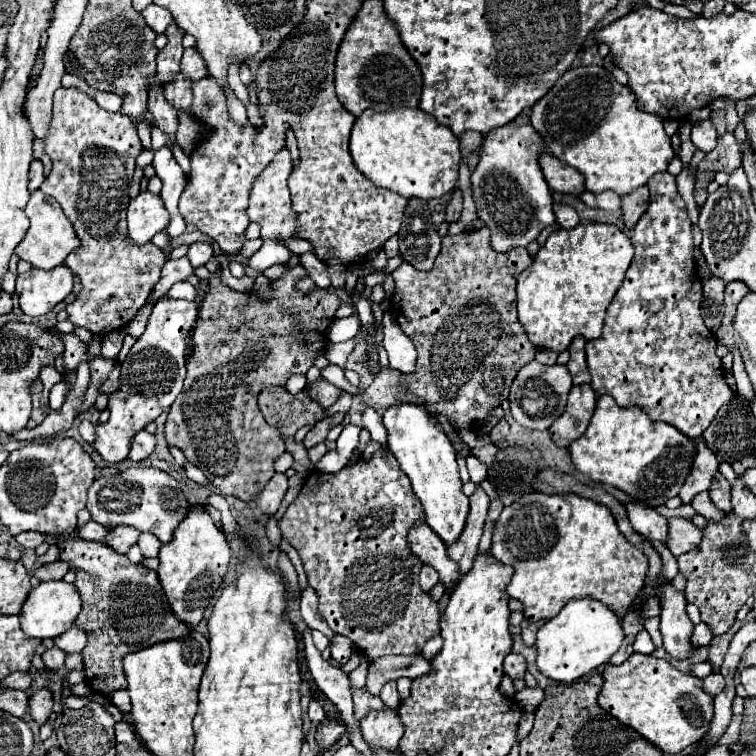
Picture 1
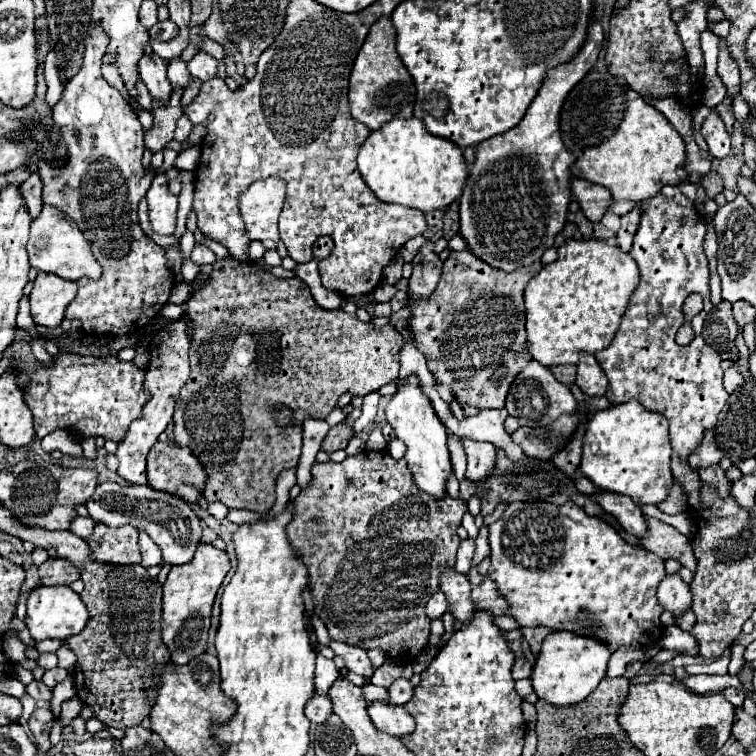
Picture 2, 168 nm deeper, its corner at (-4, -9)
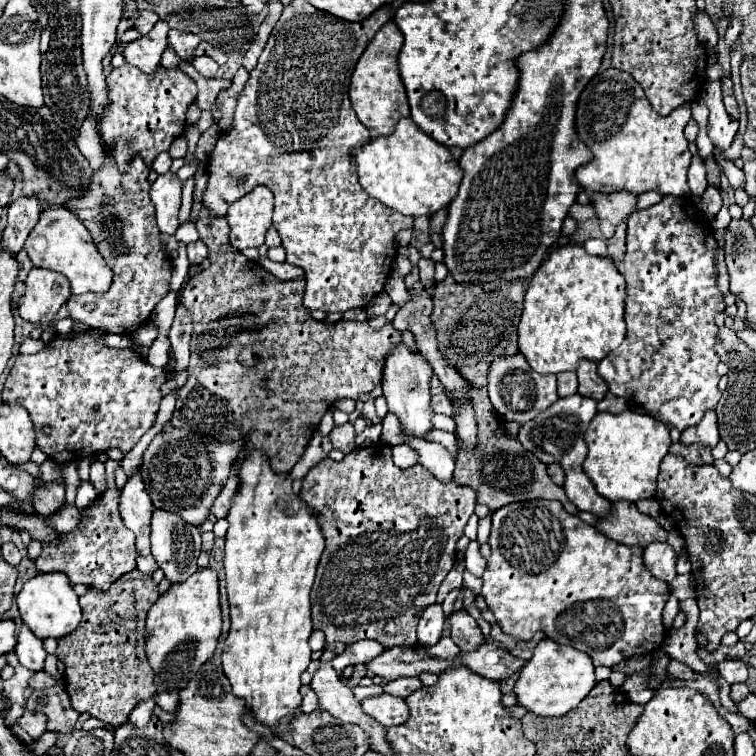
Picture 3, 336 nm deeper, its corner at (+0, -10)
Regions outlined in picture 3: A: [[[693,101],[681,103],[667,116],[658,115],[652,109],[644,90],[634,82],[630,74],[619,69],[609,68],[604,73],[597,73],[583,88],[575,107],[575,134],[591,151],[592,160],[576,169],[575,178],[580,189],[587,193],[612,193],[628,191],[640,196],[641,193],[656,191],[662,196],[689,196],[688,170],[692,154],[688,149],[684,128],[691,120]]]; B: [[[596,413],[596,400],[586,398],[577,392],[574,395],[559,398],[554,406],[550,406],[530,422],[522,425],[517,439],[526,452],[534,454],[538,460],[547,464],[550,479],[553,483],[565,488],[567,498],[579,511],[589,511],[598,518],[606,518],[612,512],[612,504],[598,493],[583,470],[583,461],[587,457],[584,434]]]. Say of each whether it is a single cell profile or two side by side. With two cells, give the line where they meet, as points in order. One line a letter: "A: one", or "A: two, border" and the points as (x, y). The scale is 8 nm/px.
A: one
B: two, border (547, 464), (549, 462), (557, 462), (561, 466), (564, 472), (563, 486)

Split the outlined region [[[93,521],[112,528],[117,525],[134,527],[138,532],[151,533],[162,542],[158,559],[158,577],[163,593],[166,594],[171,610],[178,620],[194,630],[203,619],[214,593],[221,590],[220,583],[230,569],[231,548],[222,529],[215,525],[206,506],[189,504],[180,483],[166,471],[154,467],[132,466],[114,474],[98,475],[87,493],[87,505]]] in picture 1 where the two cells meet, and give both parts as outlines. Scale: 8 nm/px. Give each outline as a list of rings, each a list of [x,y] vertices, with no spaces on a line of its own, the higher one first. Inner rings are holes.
[[[137,465],[114,474],[98,475],[88,489],[86,508],[91,520],[100,525],[134,527],[138,532],[155,535],[162,544],[166,544],[172,540],[174,530],[186,516],[189,506],[180,483],[171,474]]]
[[[191,504],[186,516],[174,530],[172,540],[162,544],[158,559],[158,577],[171,610],[178,620],[194,630],[203,619],[214,593],[230,569],[231,548],[222,529],[215,525],[206,506]]]

